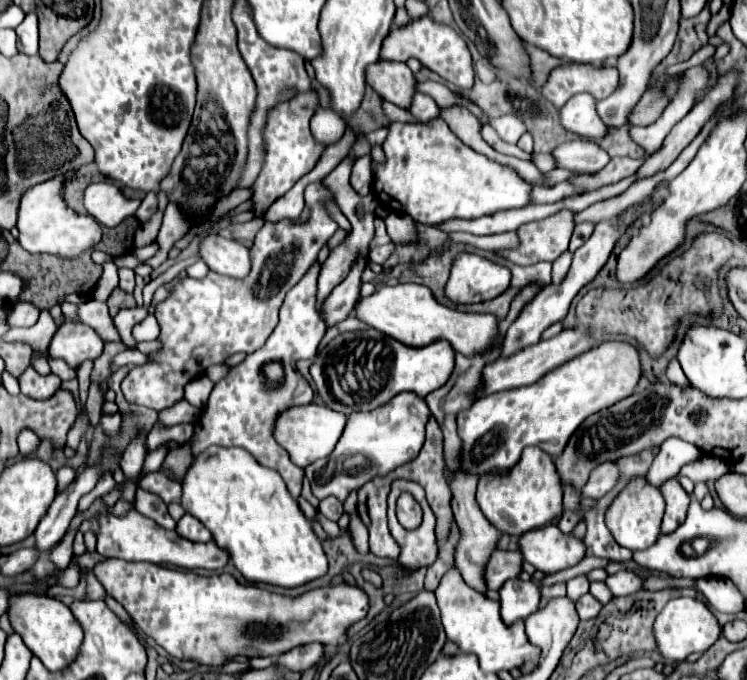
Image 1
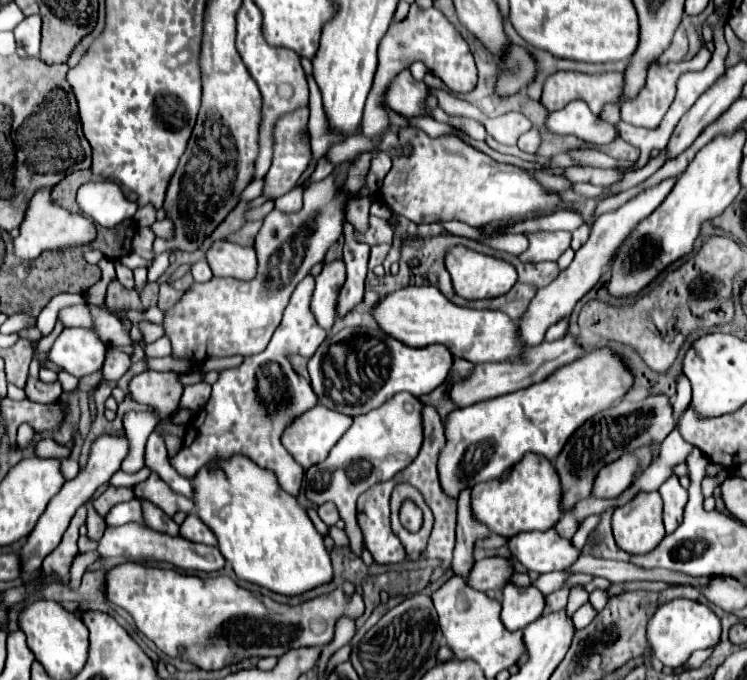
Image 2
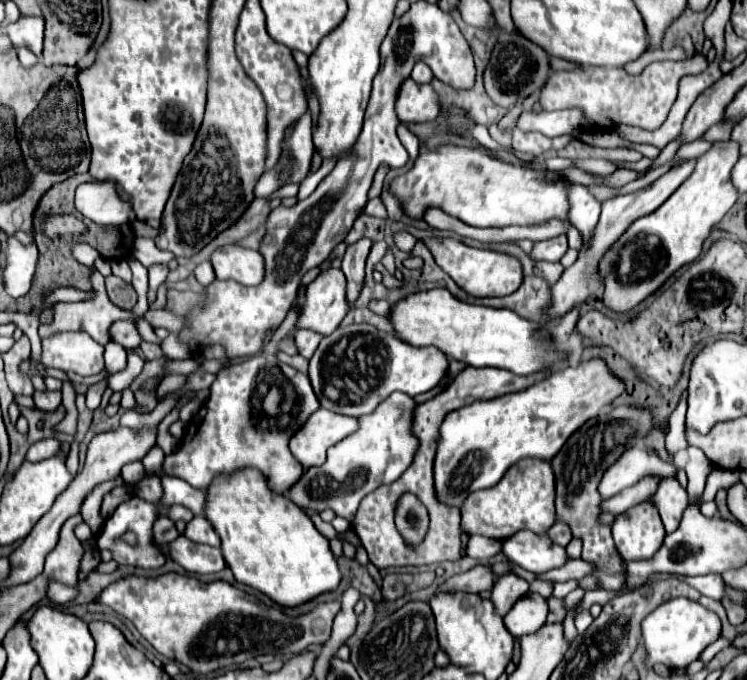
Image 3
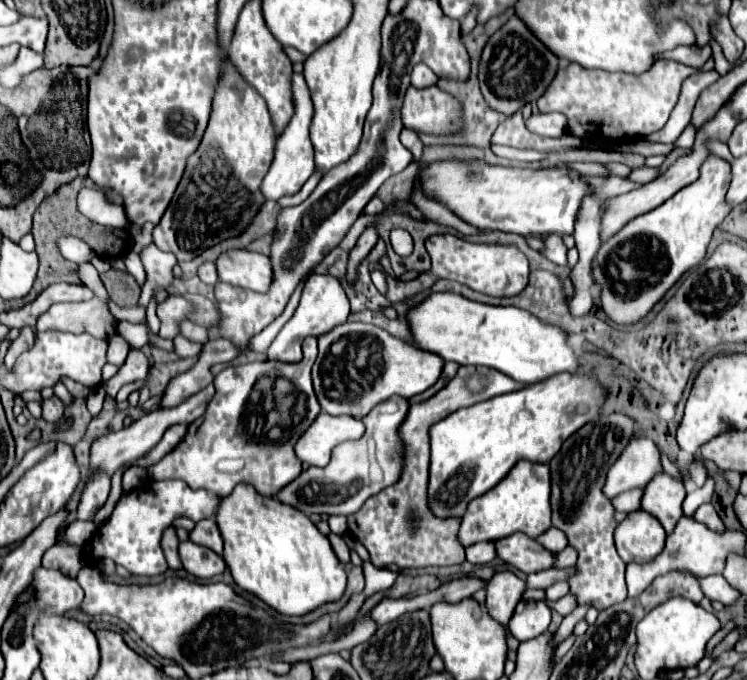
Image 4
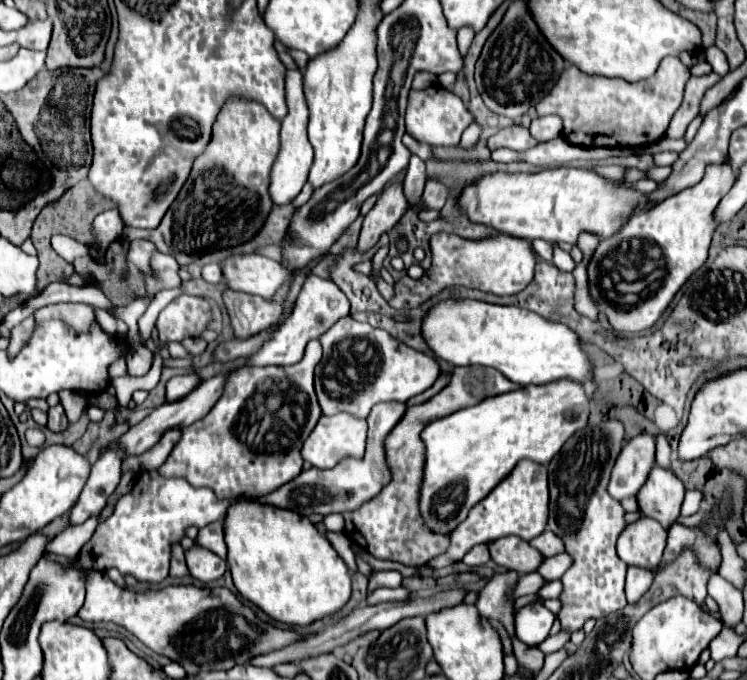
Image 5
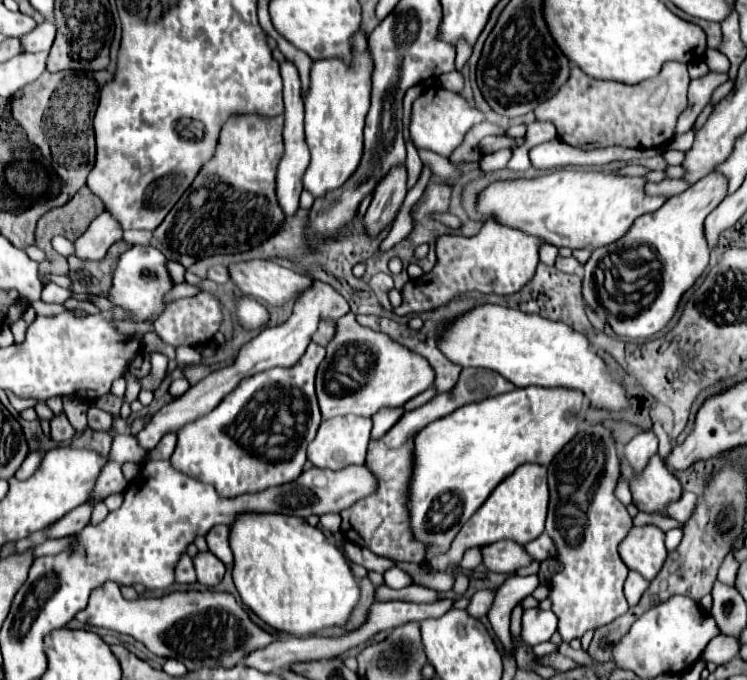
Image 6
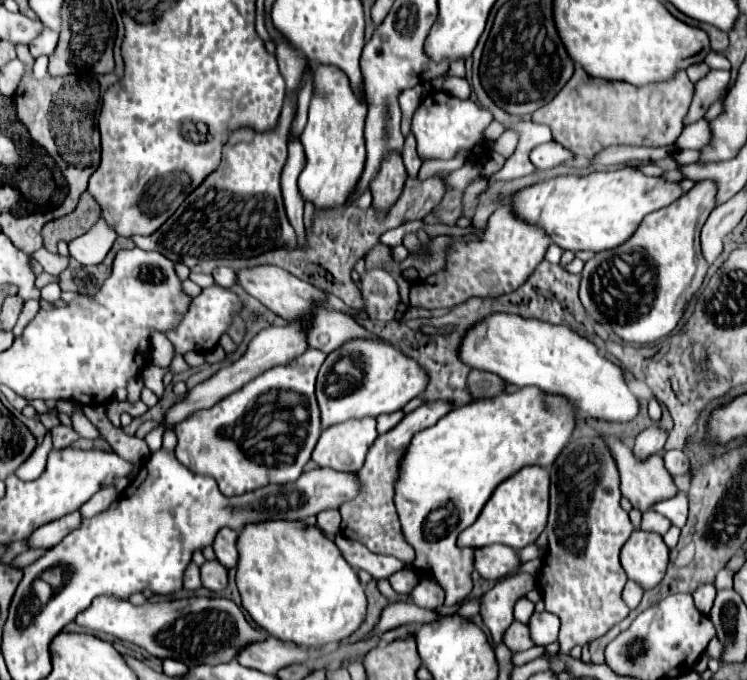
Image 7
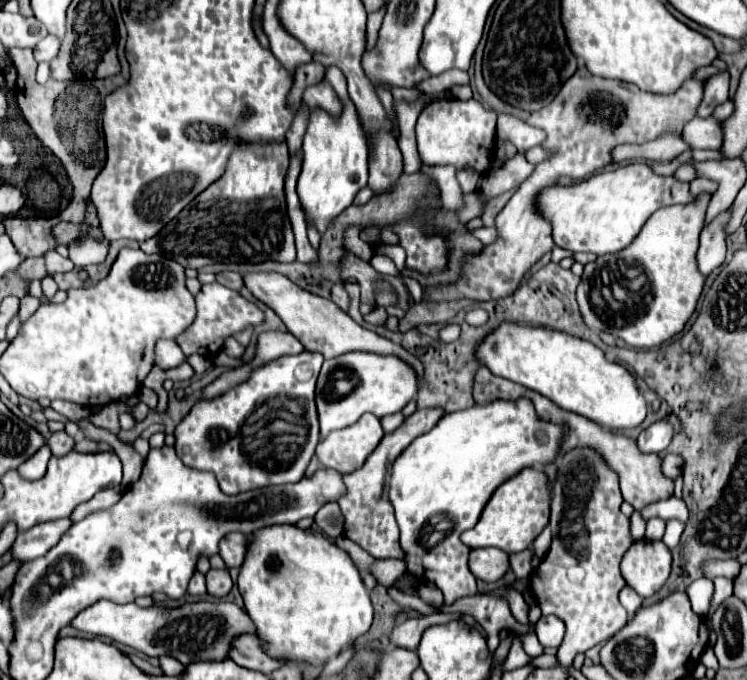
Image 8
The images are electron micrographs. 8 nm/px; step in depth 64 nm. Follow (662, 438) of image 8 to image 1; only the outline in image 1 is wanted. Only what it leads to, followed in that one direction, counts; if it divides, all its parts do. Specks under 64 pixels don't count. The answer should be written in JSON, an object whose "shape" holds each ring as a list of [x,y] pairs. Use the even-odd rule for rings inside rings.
{"shape":[[[604,462],[592,470],[592,476],[588,478],[588,484],[580,488],[582,498],[600,498],[606,492],[614,488],[614,482],[618,480],[618,468],[614,462]]]}

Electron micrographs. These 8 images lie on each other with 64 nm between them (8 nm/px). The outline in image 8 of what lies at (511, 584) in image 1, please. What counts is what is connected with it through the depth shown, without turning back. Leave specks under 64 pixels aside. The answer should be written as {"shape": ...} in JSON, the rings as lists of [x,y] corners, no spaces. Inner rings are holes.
{"shape":[[[540,616],[540,620],[534,624],[534,632],[544,648],[546,646],[558,648],[564,638],[564,624],[556,616]]]}

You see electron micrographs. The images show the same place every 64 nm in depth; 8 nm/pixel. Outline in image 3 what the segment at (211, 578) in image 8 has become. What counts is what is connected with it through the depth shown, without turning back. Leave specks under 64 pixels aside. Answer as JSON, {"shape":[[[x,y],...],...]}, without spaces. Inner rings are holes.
{"shape":[[[178,536],[172,540],[172,544],[168,544],[168,558],[172,558],[184,570],[198,574],[214,574],[226,566],[220,548],[196,544],[184,536]]]}

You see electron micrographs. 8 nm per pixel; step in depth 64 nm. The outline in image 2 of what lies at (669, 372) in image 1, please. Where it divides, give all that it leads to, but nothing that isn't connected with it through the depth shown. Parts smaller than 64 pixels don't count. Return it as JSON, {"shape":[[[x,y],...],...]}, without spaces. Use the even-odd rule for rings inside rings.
{"shape":[[[684,374],[676,378],[676,396],[673,403],[674,420],[678,420],[687,408],[692,396],[691,384]]]}

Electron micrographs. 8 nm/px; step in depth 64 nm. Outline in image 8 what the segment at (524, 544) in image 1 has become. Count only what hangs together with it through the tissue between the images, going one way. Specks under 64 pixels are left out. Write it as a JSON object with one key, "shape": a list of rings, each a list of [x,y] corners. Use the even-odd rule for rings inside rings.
{"shape":[[[478,548],[470,552],[470,570],[484,582],[496,582],[508,572],[508,554],[498,548]]]}

